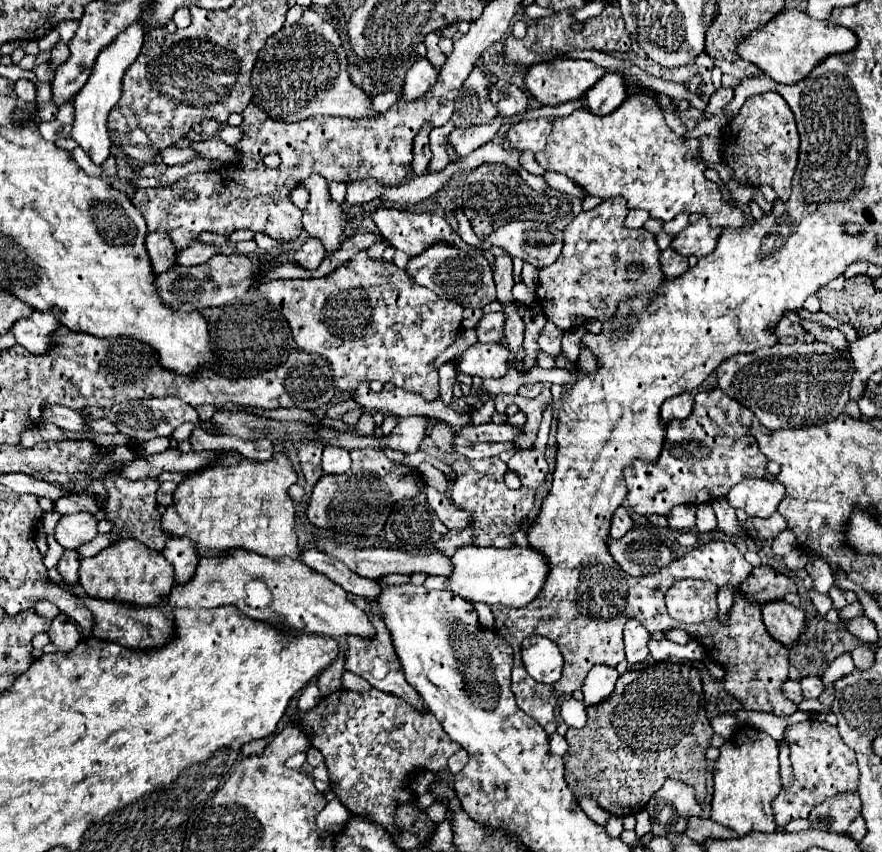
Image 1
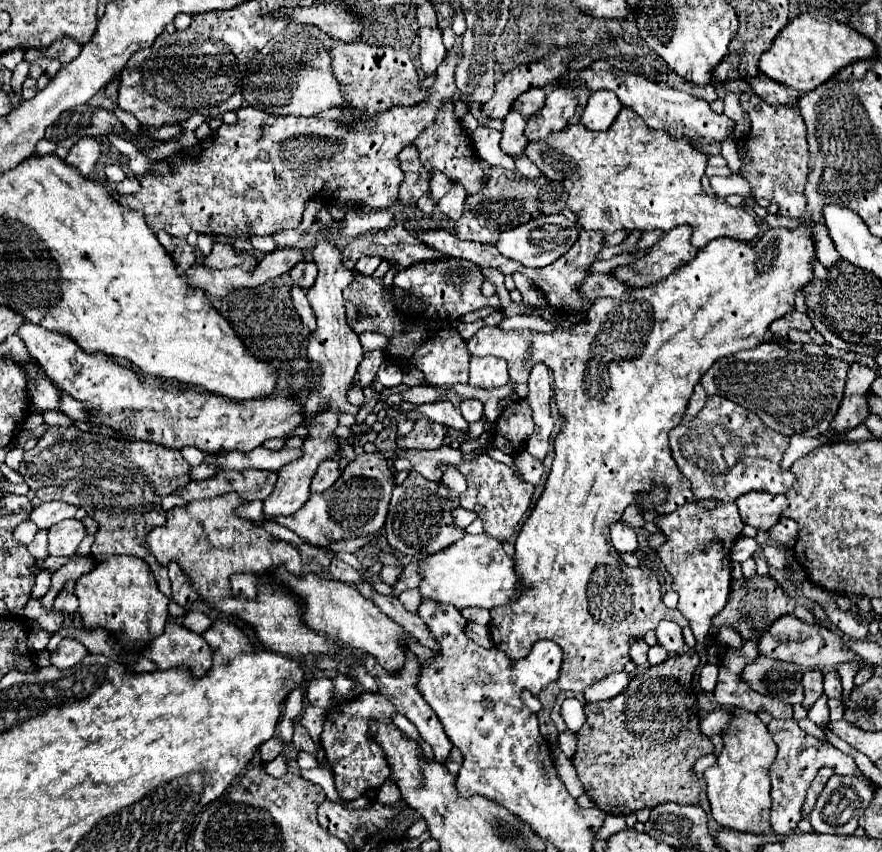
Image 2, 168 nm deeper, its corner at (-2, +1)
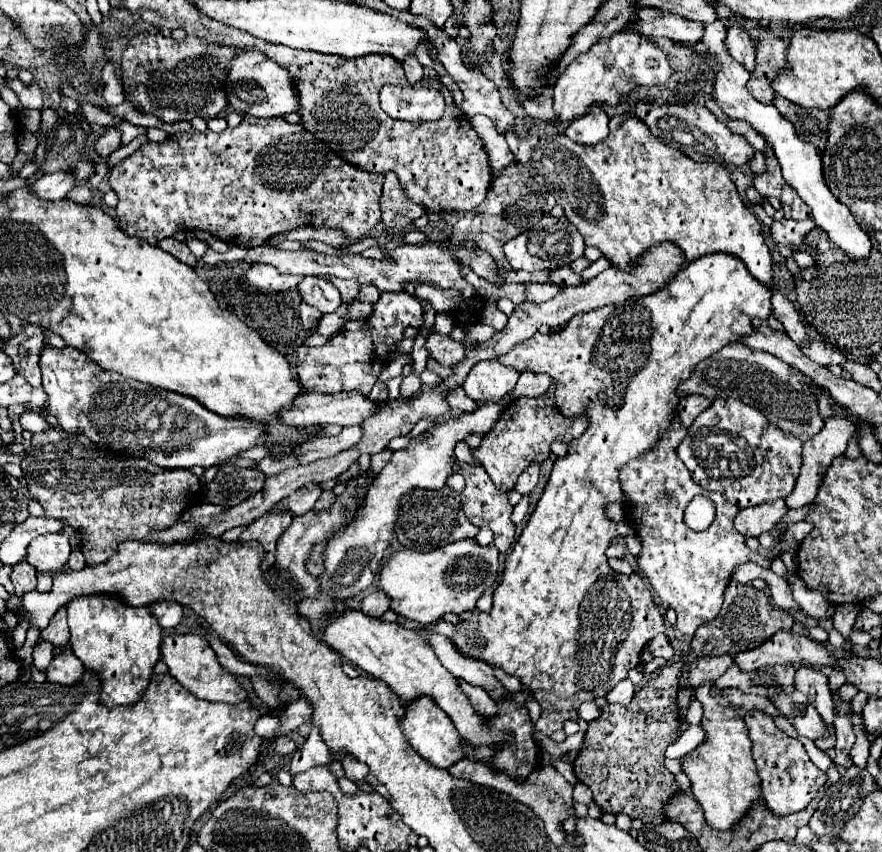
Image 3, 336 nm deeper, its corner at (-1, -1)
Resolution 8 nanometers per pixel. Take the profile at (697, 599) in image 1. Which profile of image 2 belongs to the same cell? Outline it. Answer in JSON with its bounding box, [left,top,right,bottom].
[654,498,742,646]

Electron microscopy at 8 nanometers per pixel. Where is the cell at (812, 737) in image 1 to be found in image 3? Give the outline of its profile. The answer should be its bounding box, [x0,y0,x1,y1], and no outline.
[745,712,825,816]

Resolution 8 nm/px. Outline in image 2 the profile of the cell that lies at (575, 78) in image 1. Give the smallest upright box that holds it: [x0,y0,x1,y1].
[574,60,734,146]

